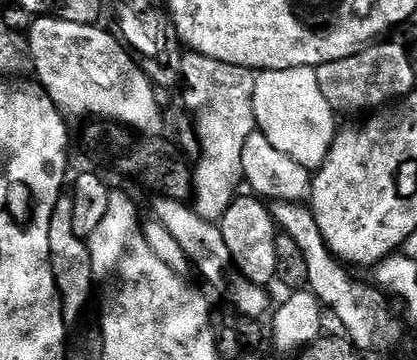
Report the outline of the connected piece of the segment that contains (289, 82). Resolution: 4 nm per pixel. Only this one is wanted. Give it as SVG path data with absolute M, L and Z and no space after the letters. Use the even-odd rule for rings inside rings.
M295 67L283 71L266 69L255 79L255 119L257 129L271 143L271 147L283 151L303 168L316 171L325 162L321 153L329 153L339 132L338 114L327 103L323 91L319 91L316 68ZM329 137L333 141L327 141Z

